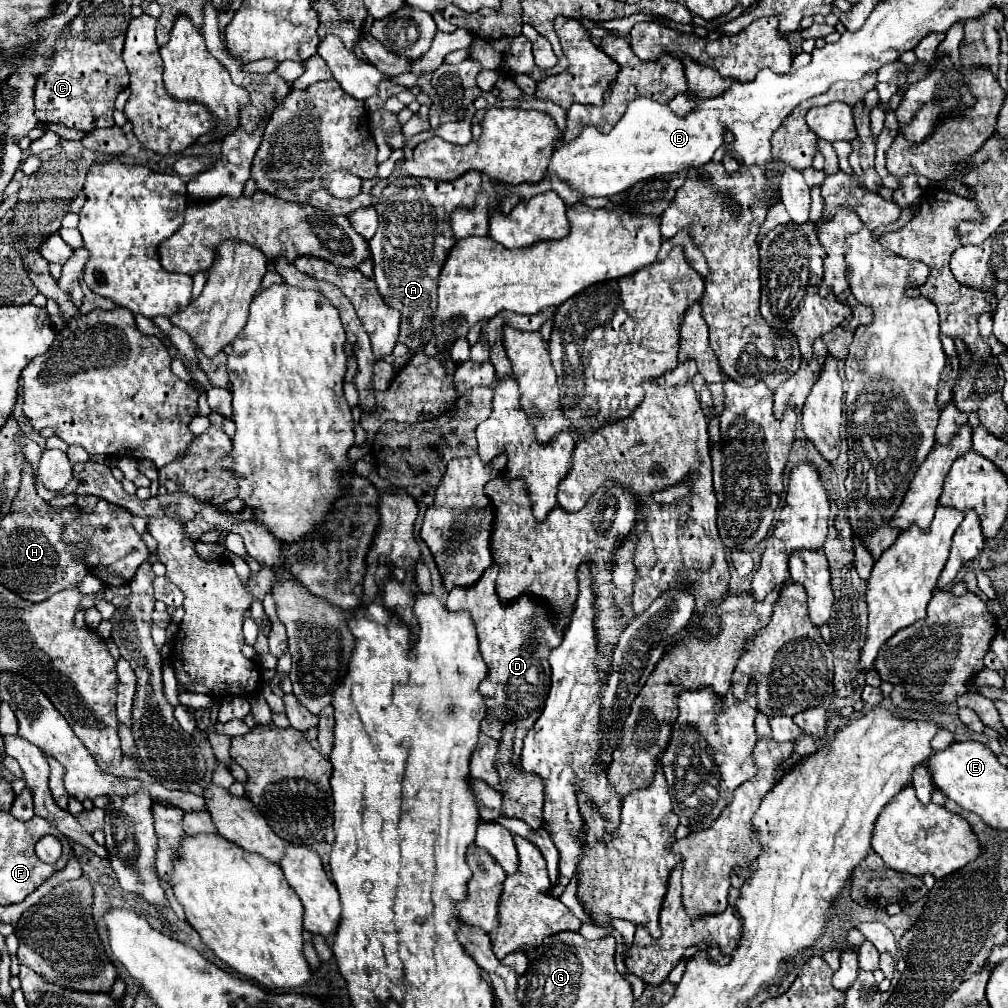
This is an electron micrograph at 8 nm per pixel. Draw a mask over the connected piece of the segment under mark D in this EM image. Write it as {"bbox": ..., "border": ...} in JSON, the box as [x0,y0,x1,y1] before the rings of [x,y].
{"bbox":[446,564,564,756],"border":[[[492,564],[484,574],[468,588],[456,586],[450,590],[446,608],[448,610],[468,610],[478,630],[478,642],[482,658],[490,670],[490,676],[480,684],[480,692],[488,706],[488,714],[482,720],[482,732],[492,738],[500,738],[508,722],[516,724],[514,756],[520,756],[522,740],[530,726],[536,722],[546,694],[550,688],[550,652],[562,642],[564,630],[556,630],[556,614],[550,610],[548,602],[534,598],[530,594],[520,594],[512,602],[502,602],[496,592],[498,564]]]}

